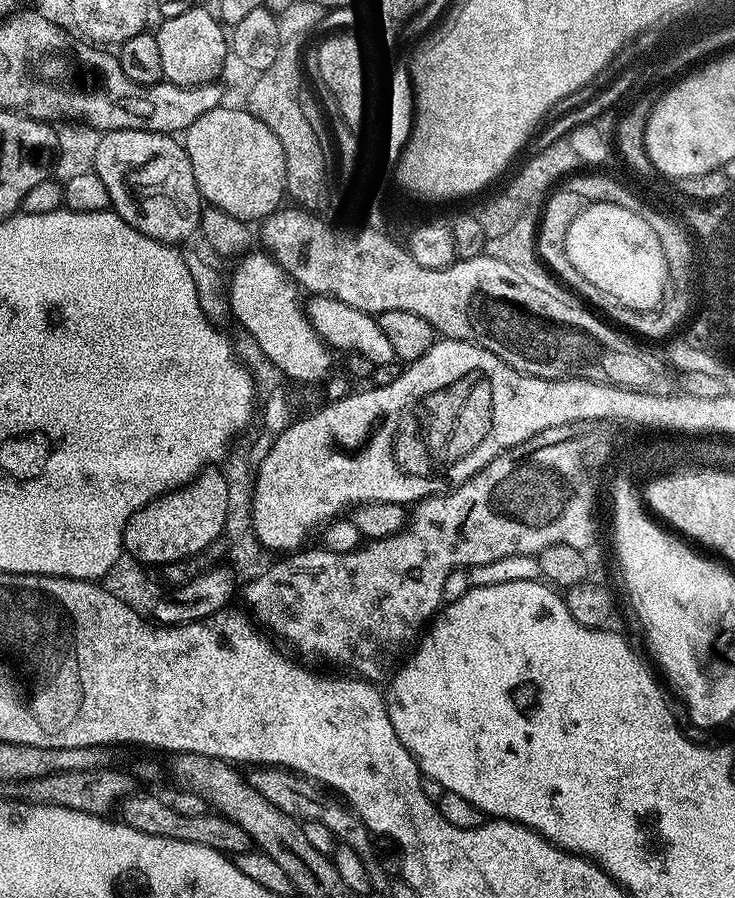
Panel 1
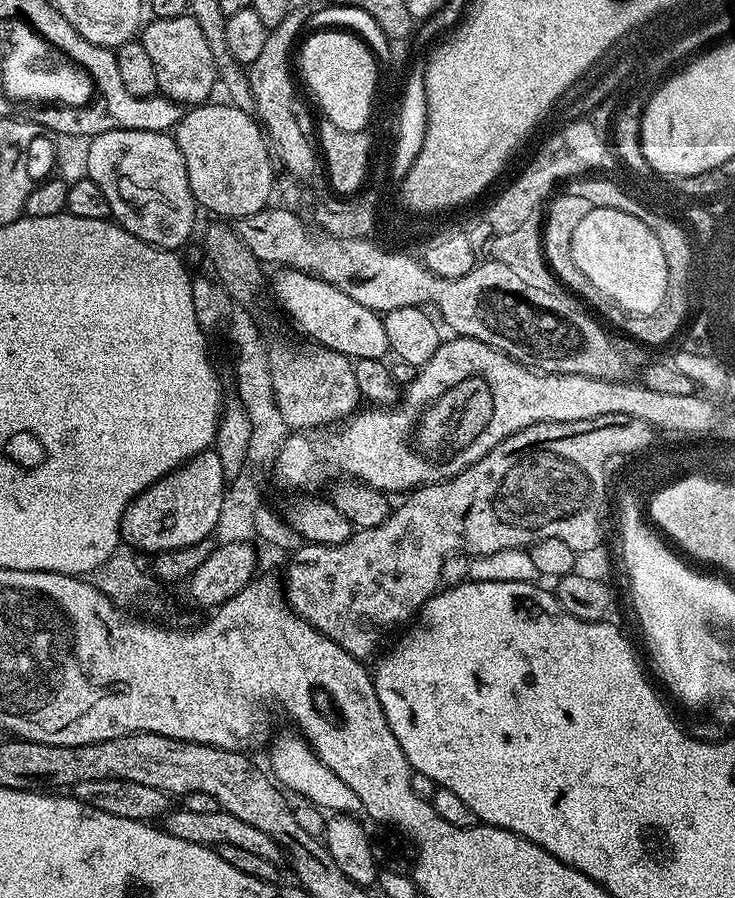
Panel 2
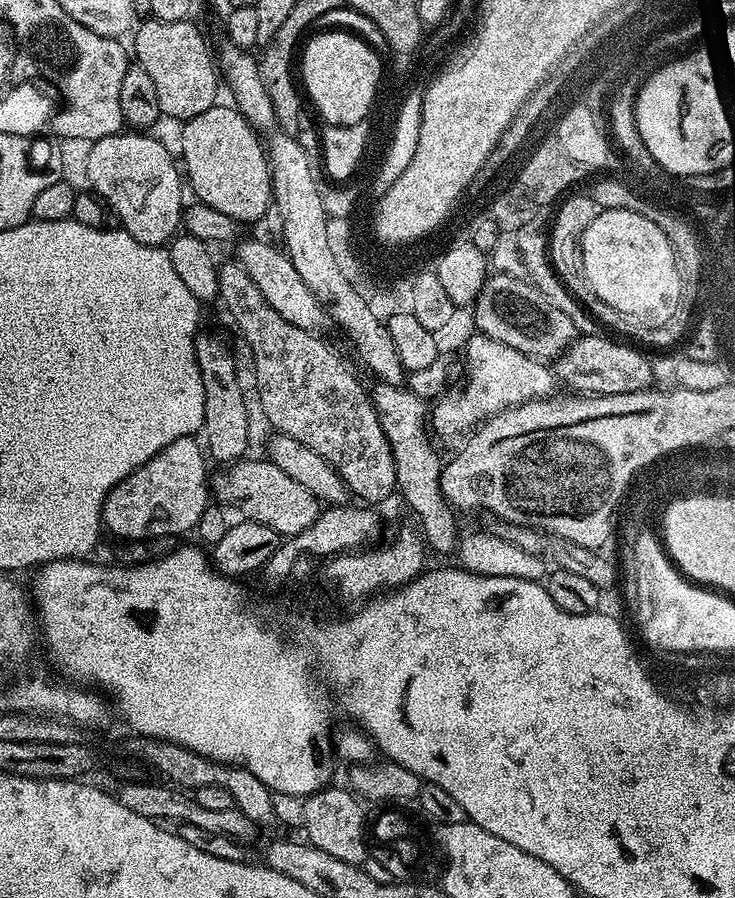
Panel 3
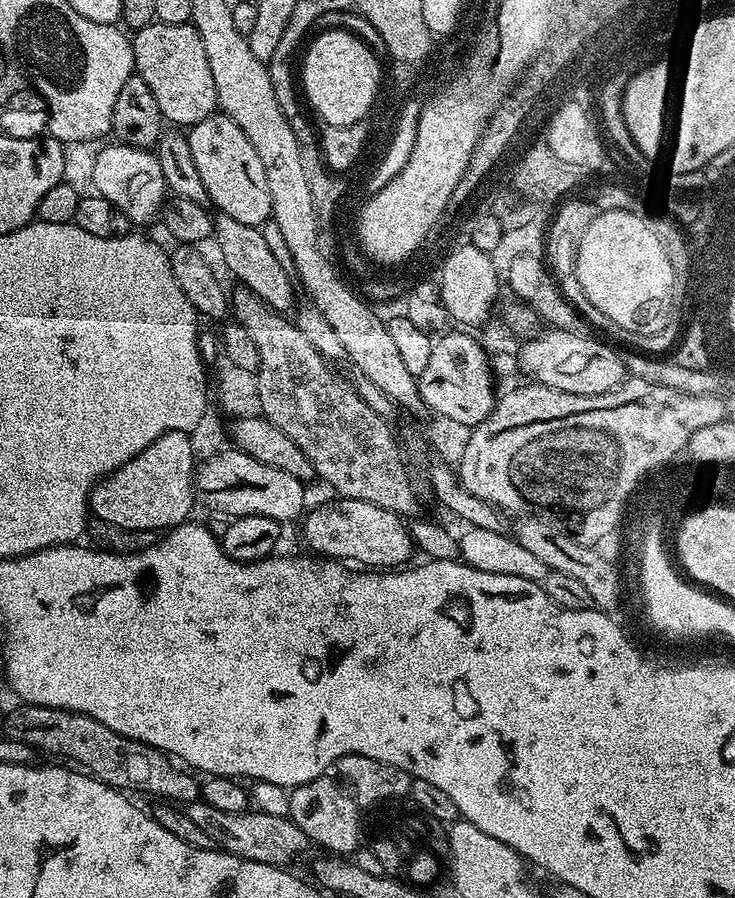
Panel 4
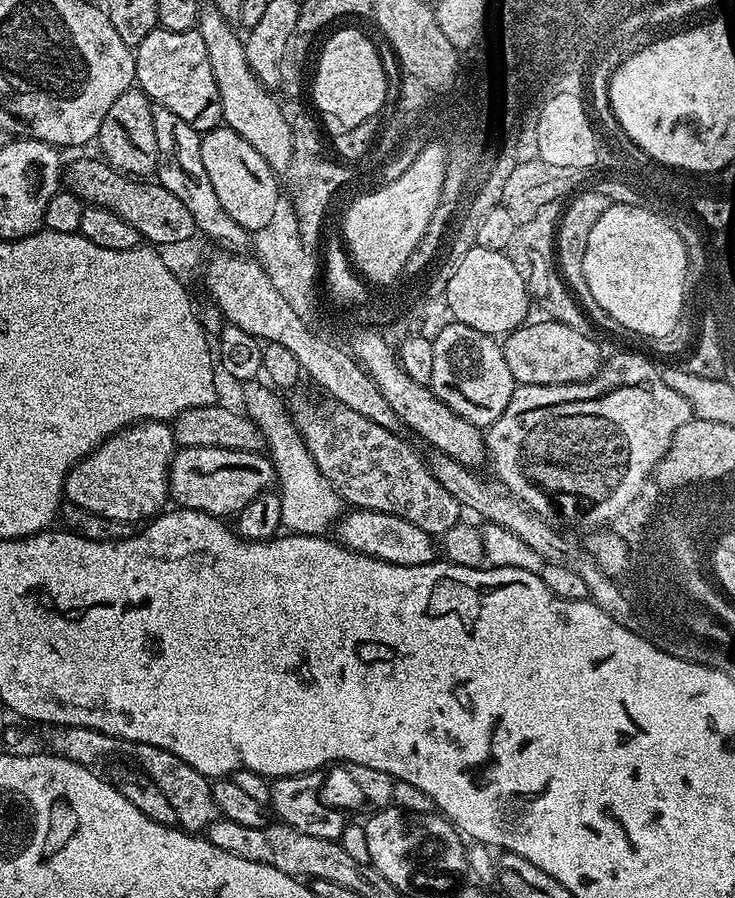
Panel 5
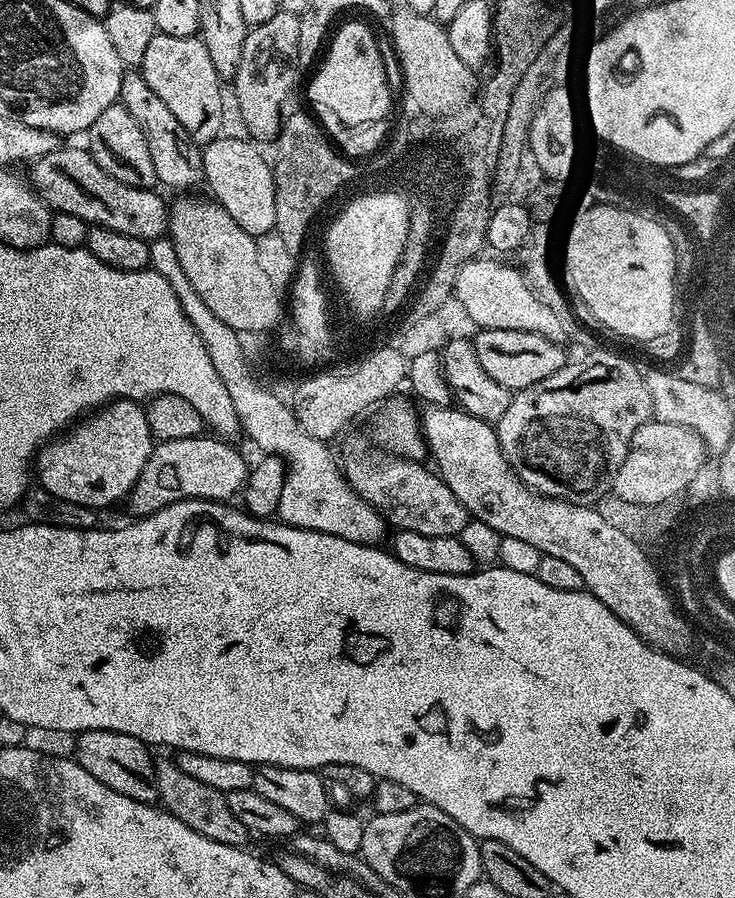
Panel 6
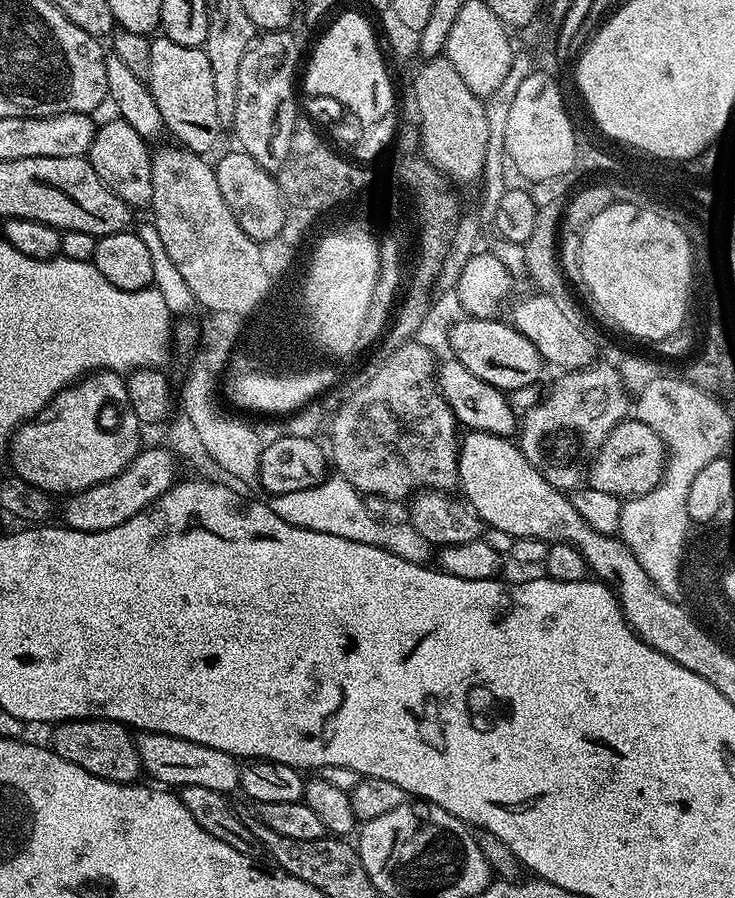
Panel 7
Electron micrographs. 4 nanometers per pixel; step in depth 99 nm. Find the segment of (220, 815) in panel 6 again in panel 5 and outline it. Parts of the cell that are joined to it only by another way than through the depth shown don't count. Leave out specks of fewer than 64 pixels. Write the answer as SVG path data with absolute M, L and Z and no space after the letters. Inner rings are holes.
M53 727L48 736L48 744L57 756L65 756L70 762L78 762L85 766L97 766L103 760L116 756L123 750L129 756L131 763L140 771L151 778L162 794L166 794L166 802L174 806L176 824L183 831L193 834L203 833L220 816L218 806L214 802L212 793L212 780L203 776L198 770L186 766L182 758L170 754L161 748L155 748L149 744L133 744L131 742L118 740L114 736L107 736L93 728L58 728Z

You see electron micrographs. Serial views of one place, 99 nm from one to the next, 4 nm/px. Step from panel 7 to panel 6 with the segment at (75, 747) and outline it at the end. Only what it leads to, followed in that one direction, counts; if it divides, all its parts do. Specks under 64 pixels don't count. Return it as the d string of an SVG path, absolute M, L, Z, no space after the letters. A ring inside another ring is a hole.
M114 730L82 732L75 740L74 759L78 766L82 766L82 770L86 770L86 774L98 778L98 782L105 784L110 790L118 790L118 794L134 798L134 802L156 804L159 801L156 760L149 745L138 738L130 738L130 734L118 734Z

